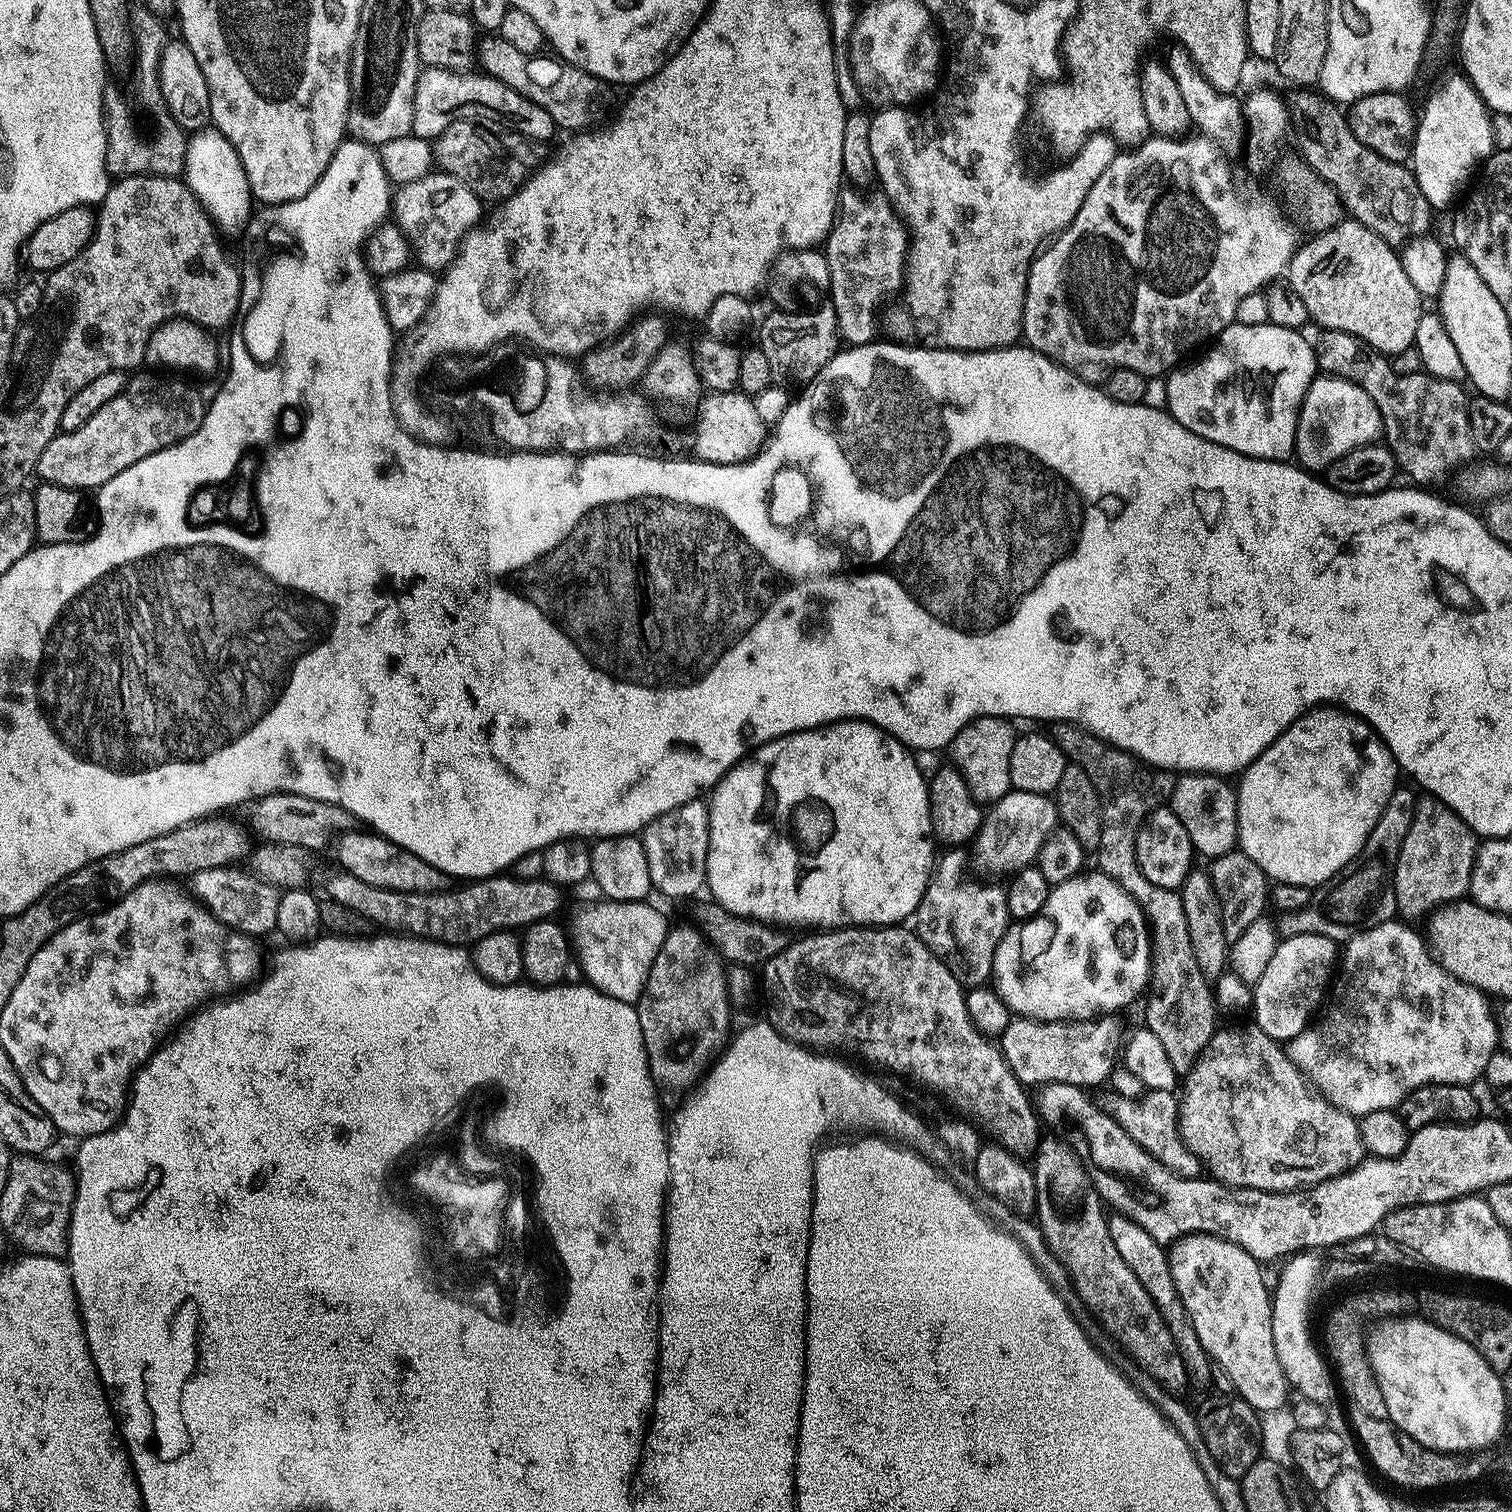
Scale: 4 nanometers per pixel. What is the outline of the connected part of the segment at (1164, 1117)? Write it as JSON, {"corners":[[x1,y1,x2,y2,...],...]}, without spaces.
{"corners":[[1148,1090,1140,1101,1127,1100,1126,1097,1120,1096,1110,1105,1110,1111,1113,1118,1162,1166,1179,1173,1180,1176,1200,1176,1202,1165,1199,1159,1184,1144,1184,1139,1180,1136,1178,1125,1178,1100,1172,1092,1166,1090]]}

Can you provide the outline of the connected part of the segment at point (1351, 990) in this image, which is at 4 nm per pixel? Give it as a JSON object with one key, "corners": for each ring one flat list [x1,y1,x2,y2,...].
{"corners":[[1399,919,1381,920,1373,923,1373,928,1361,927,1348,940,1348,945,1343,945,1342,955,1338,960,1338,975,1331,985,1332,1001,1327,1001,1328,1009,1324,1012,1324,1017,1320,1021,1309,1023,1306,1028,1291,1040,1287,1041,1286,1051,1288,1057,1292,1059,1292,1064,1298,1069,1304,1079,1319,1095,1329,1100,1334,1106,1338,1106,1343,1112,1349,1112,1351,1116,1357,1118,1365,1116,1374,1110,1395,1109,1403,1100,1423,1084,1463,1084,1471,1085,1471,1080,1480,1080,1486,1070,1486,1062,1490,1062,1490,1054,1498,1051,1498,1037,1496,1034,1496,1019,1493,1013,1488,1012,1488,1004,1485,993,1478,988,1472,988,1466,982,1459,980,1454,974,1450,974,1437,964,1432,957,1425,939,1412,928,1407,928]]}

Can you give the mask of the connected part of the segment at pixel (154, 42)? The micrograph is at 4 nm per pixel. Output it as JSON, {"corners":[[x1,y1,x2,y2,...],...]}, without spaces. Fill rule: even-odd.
{"corners":[[134,38,134,73,136,72,136,100,148,115,148,124,139,128,132,117,132,108,119,96,109,91,104,98,108,130,107,169,113,177,175,176,184,171,186,132,181,121,172,117,160,93,160,54,166,38]]}

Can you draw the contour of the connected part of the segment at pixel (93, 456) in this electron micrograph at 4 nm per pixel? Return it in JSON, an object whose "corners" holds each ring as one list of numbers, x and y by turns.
{"corners":[[143,372,136,374,141,376,136,376,133,380,131,377,124,388,110,398,98,410,98,414,90,418,90,422,86,422,86,426,78,426,78,430,73,432,60,432,48,443,36,463,36,472,41,481,77,490,85,490,84,488,98,490,106,482,110,482,110,478,134,466,134,462,142,462,142,458,182,442,190,434,194,434,198,426,202,426,206,405,195,387,192,389,190,385,183,384,180,380,167,380,164,376,151,376,150,373]]}

